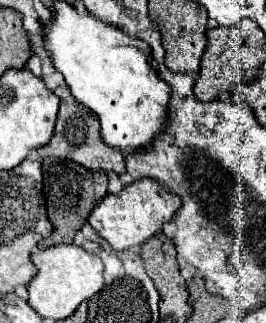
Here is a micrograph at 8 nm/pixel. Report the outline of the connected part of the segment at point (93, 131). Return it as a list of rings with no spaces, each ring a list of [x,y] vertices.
[[[67,85],[57,87],[55,93],[61,97],[61,105],[59,105],[59,117],[57,117],[57,125],[55,125],[55,133],[51,137],[51,141],[47,145],[43,145],[39,151],[39,157],[61,157],[61,159],[71,159],[87,169],[93,171],[115,171],[115,173],[123,173],[125,171],[125,159],[123,159],[123,151],[113,149],[111,145],[105,145],[105,141],[101,139],[101,129],[99,129],[99,119],[97,115],[87,109],[85,105],[81,105],[67,89]]]

